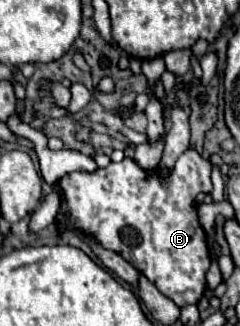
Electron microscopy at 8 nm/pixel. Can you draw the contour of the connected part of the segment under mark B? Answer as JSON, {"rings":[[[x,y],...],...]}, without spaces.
{"rings":[[[189,148],[177,158],[173,170],[167,176],[161,176],[159,170],[143,170],[131,158],[111,162],[107,168],[97,168],[95,172],[69,172],[59,180],[59,192],[63,200],[55,222],[59,226],[59,232],[75,230],[81,236],[93,236],[95,242],[101,244],[105,250],[121,254],[179,308],[187,304],[197,304],[205,292],[205,272],[209,268],[211,256],[205,230],[197,220],[195,198],[201,192],[213,190],[211,168],[213,166],[209,160],[205,160],[197,150]]]}

